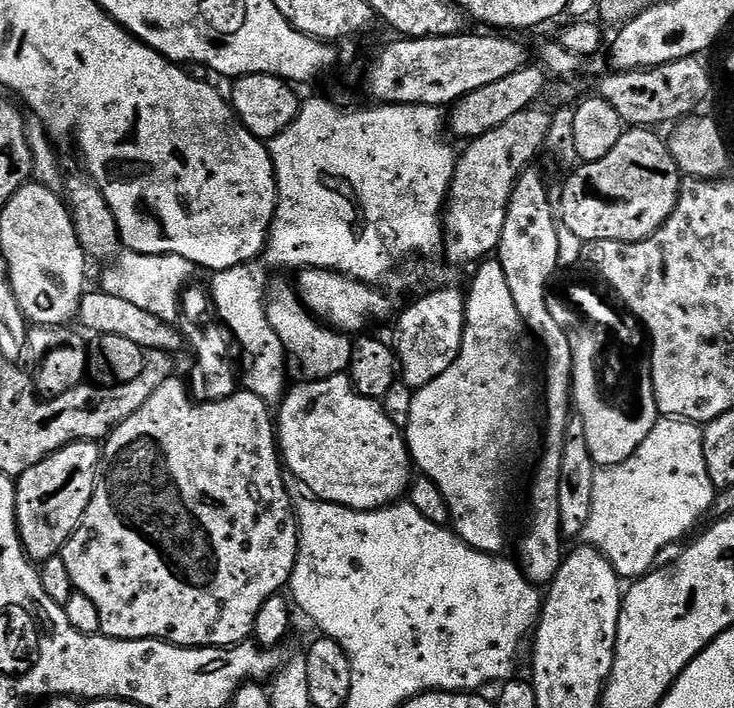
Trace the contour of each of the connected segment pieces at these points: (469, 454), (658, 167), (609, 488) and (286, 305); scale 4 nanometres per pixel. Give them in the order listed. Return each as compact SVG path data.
M488 258L479 265L480 268L472 276L472 289L467 289L464 302L464 337L460 343L460 350L451 357L450 363L426 386L415 389L410 402L410 414L408 423L403 429L404 439L408 446L408 455L411 463L416 464L421 473L436 484L438 490L445 499L445 505L449 510L450 528L464 543L474 550L489 554L503 553L504 548L504 479L508 476L508 467L527 450L532 444L532 439L537 439L538 428L532 425L532 392L524 381L524 356L520 353L520 339L526 336L524 320L518 314L518 306L514 306L514 294L510 294L510 286L506 282L506 270L502 270L499 259Z
M632 126L622 134L622 138L618 138L618 146L614 146L614 150L610 150L610 154L606 154L606 158L598 158L598 162L590 162L589 164L581 163L579 167L571 173L573 175L564 184L560 196L558 192L558 216L566 226L570 226L570 230L574 230L574 234L578 234L578 238L585 242L590 240L613 240L614 242L638 242L650 238L659 230L666 222L666 218L670 218L670 214L674 210L674 206L680 197L680 181L682 173L680 168L674 162L674 158L670 154L665 137L655 136L655 131L649 130L647 127Z
M657 419L654 430L650 430L642 446L638 446L638 450L634 450L626 462L618 462L612 468L600 468L597 471L589 521L582 535L583 543L587 547L597 548L612 563L617 576L639 578L653 571L657 563L656 555L663 548L682 539L707 512L713 511L717 495L718 489L713 486L706 470L703 427L693 424L691 420Z
M276 280L266 292L268 324L282 340L282 346L288 353L288 367L296 372L301 381L324 380L328 376L341 375L347 369L348 357L352 355L349 337L339 334L336 329L325 326L300 303L296 289L291 283Z

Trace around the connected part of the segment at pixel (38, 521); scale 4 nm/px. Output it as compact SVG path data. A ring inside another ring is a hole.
M90 440L67 444L54 455L38 462L38 466L26 470L26 474L15 481L16 525L29 560L43 562L63 553L64 543L82 522L86 506L90 506L100 470L101 451L101 445Z

